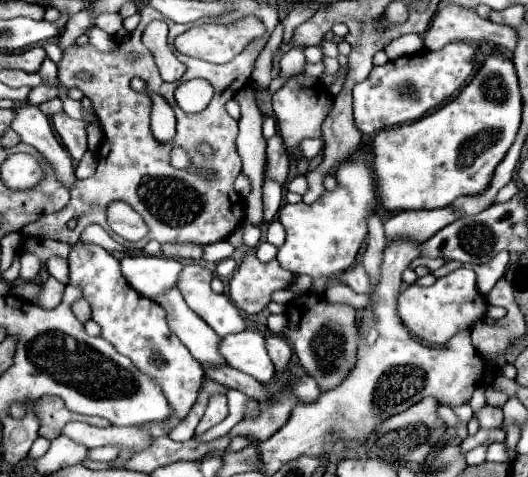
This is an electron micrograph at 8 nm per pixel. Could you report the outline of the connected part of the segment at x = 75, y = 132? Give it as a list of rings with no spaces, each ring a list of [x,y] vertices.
[[[64,111],[62,113],[56,113],[52,117],[52,123],[54,123],[54,129],[58,131],[64,147],[68,149],[68,153],[74,157],[74,159],[82,159],[82,155],[86,153],[86,123],[84,121],[78,121],[78,119],[70,119]]]

